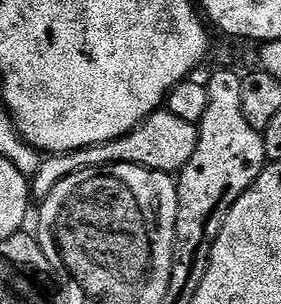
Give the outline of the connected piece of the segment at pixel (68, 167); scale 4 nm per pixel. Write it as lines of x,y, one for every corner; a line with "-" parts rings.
160,109
123,138
117,138
96,147
87,147
83,151
70,151
64,155
47,155
35,176
30,180
31,193
36,200
42,201
49,197
49,193
53,193
53,189
65,177
78,171
111,166
115,163
137,164
152,171
173,175
182,171
185,164
191,160
197,140
199,140
199,133
196,124
186,123
168,109

